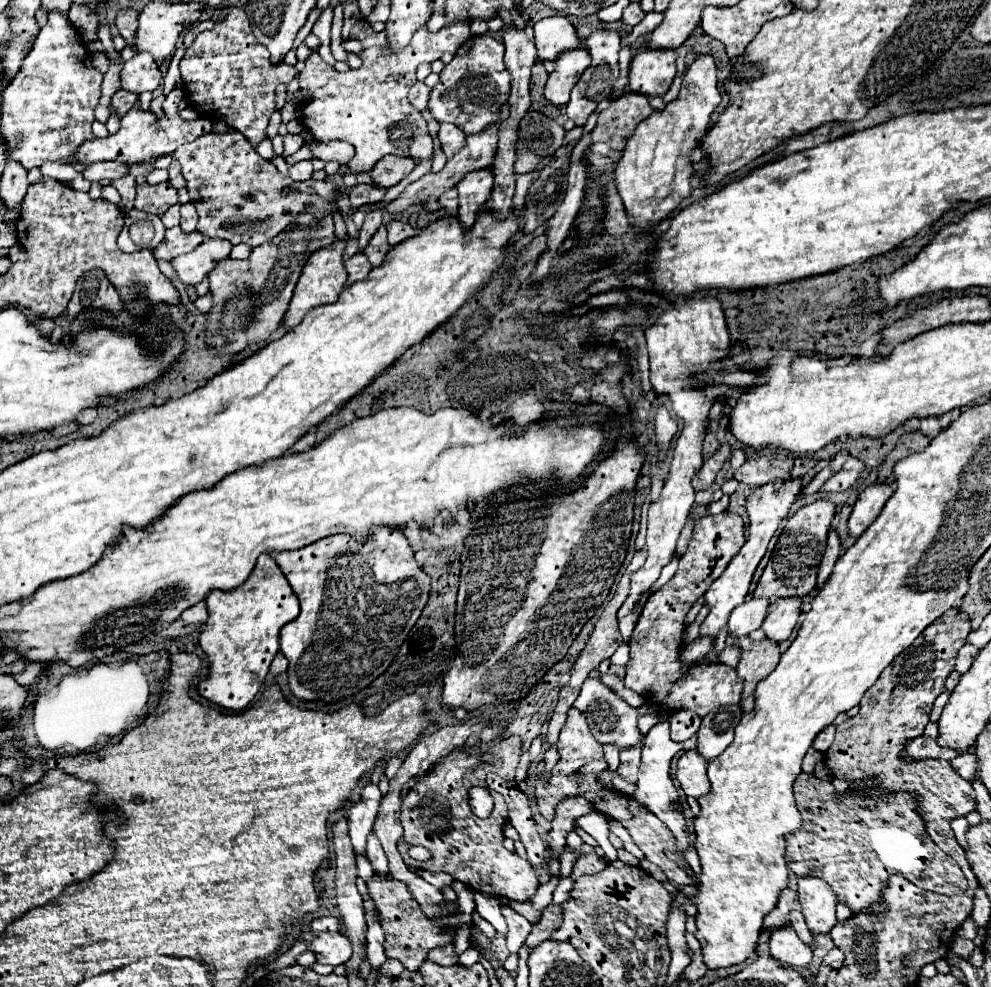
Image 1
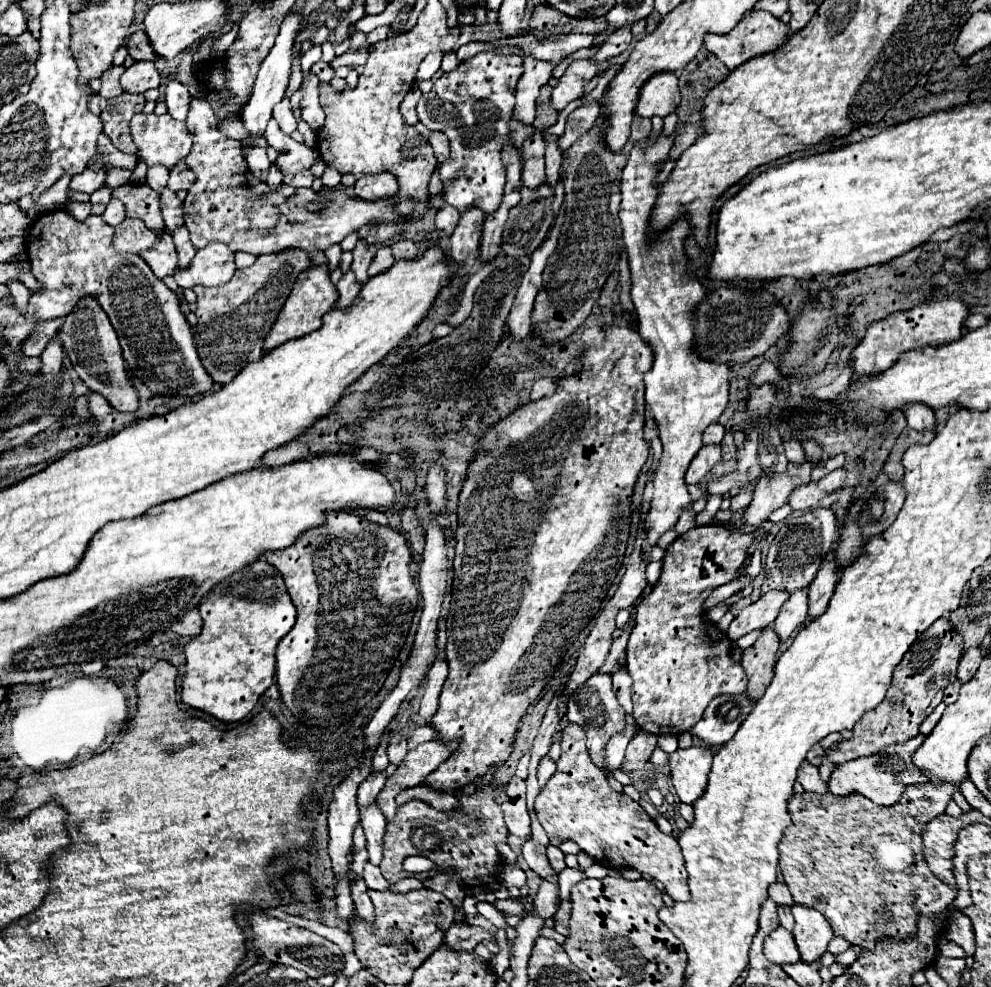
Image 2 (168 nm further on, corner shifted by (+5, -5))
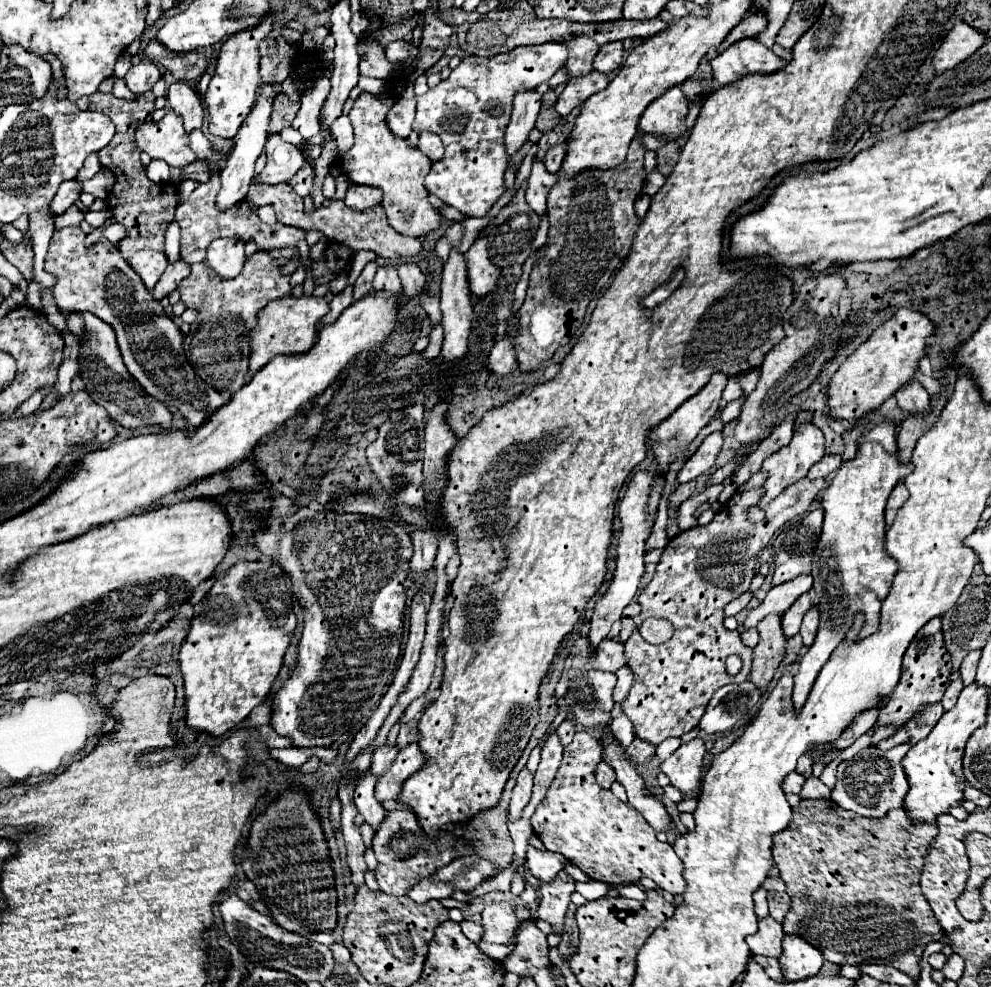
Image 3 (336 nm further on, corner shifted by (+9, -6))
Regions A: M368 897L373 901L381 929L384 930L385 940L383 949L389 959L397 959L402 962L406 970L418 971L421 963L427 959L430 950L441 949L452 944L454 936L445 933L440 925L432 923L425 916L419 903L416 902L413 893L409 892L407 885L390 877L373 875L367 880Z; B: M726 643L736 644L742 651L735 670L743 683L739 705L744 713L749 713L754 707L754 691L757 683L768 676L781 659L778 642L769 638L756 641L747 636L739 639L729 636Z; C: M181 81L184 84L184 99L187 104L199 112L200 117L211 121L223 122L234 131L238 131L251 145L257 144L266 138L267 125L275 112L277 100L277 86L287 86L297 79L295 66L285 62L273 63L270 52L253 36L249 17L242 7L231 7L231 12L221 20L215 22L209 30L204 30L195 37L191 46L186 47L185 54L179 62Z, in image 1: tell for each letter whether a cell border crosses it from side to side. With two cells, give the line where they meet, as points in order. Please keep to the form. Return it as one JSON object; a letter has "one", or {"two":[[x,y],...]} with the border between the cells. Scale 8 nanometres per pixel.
{"A":"one","B":"one","C":"one"}

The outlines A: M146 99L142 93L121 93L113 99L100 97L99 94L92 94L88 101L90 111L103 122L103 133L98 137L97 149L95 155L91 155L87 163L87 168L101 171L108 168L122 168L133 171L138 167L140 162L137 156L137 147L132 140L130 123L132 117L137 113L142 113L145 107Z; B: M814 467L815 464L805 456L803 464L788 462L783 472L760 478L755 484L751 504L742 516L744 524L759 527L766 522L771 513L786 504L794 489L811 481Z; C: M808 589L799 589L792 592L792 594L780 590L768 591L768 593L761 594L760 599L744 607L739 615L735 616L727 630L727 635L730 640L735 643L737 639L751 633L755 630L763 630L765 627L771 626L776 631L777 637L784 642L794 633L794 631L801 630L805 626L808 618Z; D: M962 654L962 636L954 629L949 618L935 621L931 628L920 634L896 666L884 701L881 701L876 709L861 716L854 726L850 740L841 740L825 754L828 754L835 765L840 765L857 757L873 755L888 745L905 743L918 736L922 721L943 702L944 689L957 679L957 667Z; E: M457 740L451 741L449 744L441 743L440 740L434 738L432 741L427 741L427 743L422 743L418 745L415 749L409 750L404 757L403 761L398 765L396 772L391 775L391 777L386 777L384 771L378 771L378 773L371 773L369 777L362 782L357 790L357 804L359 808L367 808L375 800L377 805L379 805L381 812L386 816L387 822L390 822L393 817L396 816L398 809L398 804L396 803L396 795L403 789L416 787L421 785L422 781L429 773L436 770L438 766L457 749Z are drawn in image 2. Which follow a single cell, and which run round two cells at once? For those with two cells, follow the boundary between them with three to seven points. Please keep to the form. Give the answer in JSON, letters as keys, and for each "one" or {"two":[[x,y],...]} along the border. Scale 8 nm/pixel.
{"A":{"two":[[103,131],[117,149],[125,153],[136,154]]},"B":"one","C":{"two":[[791,594],[779,608],[779,613],[771,626]]},"D":"one","E":{"two":[[387,777],[381,788],[375,799]]}}

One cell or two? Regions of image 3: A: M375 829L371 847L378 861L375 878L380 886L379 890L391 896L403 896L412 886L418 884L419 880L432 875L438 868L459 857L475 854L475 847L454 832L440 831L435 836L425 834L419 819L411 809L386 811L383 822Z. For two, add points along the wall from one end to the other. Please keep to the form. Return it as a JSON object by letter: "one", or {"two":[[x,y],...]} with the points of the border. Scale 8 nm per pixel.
{"A":"one"}

